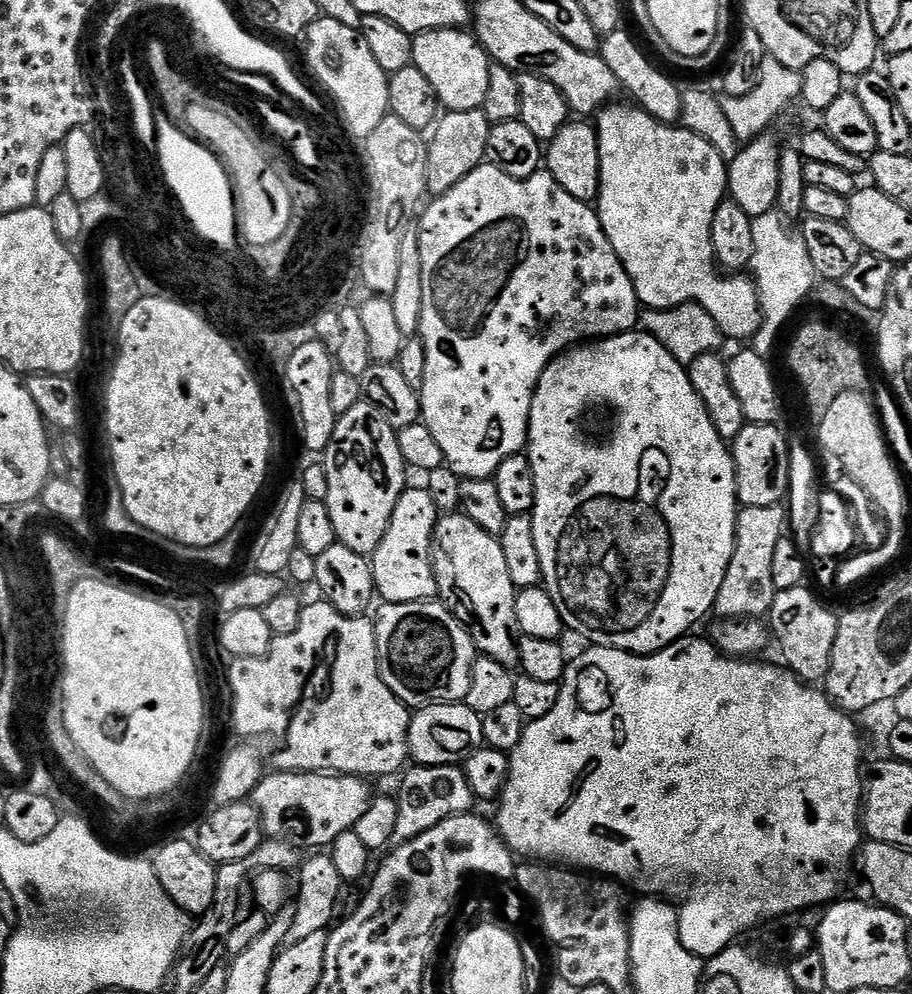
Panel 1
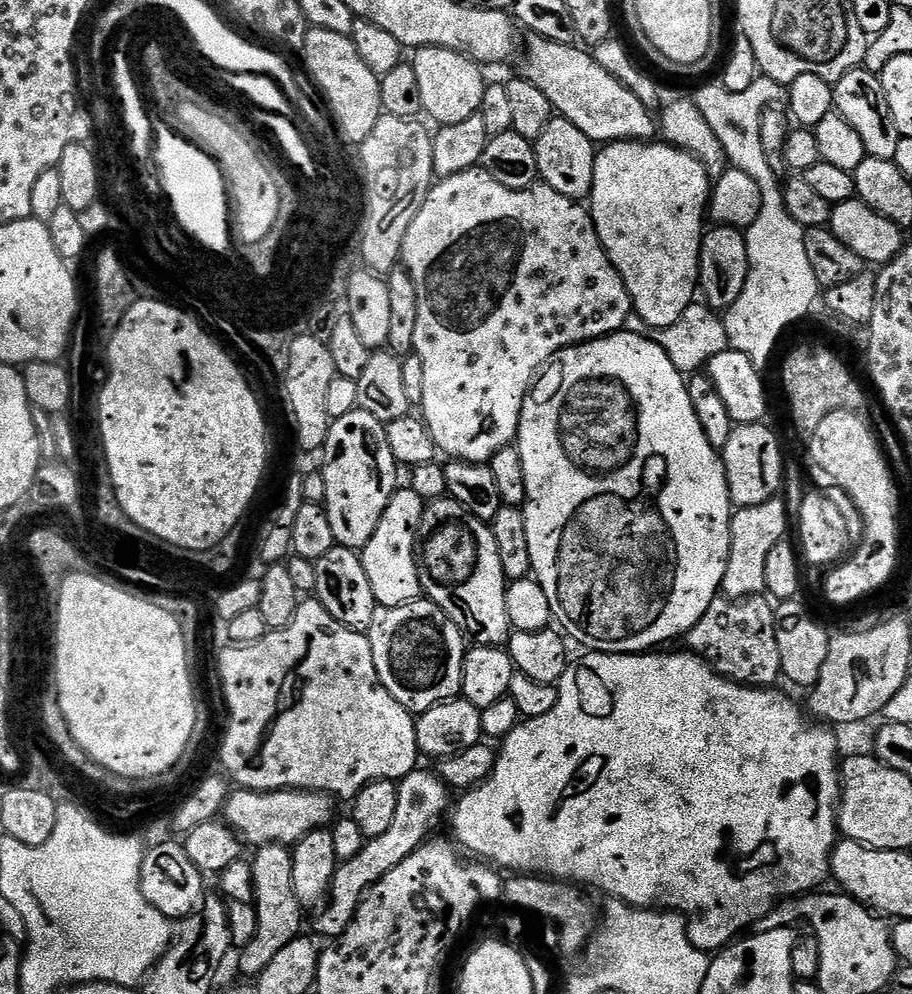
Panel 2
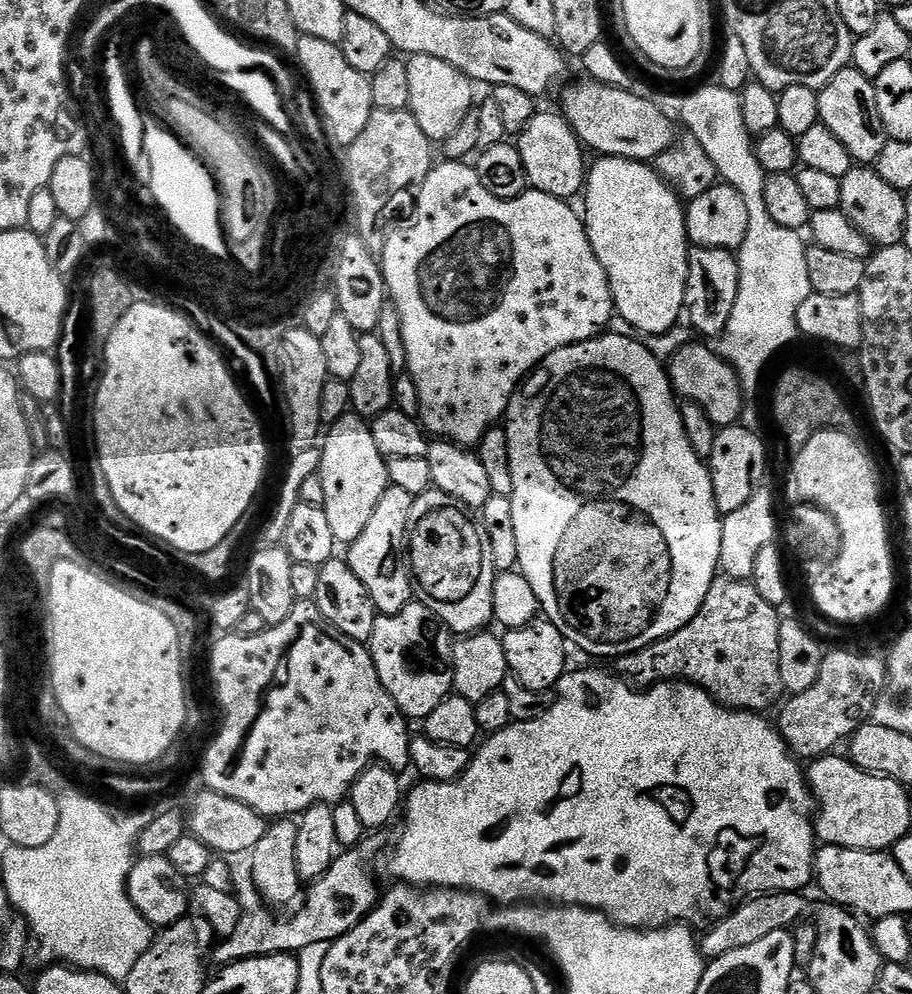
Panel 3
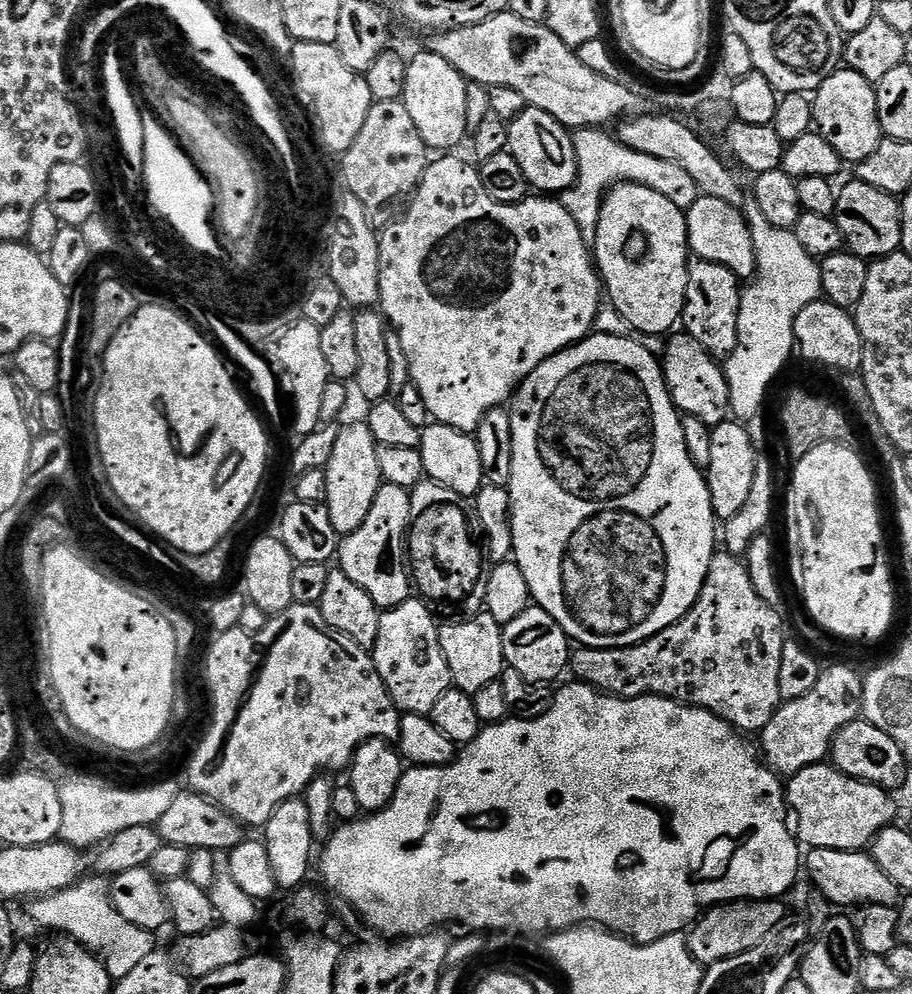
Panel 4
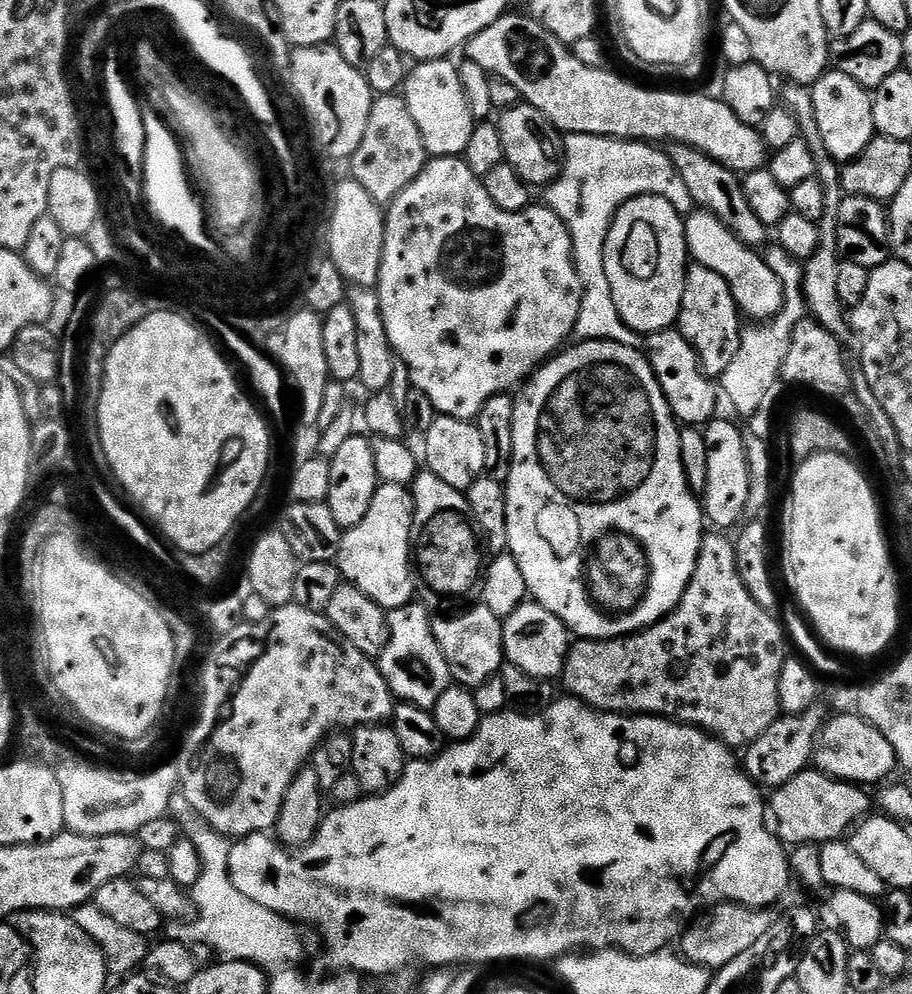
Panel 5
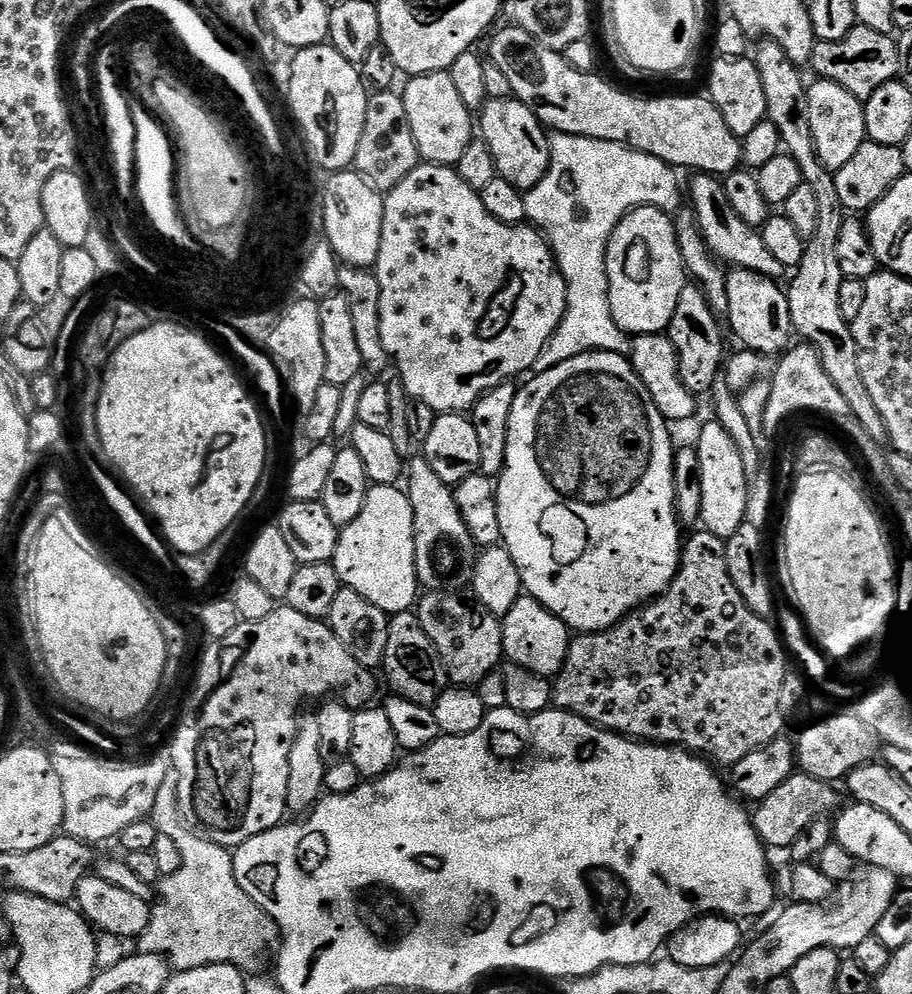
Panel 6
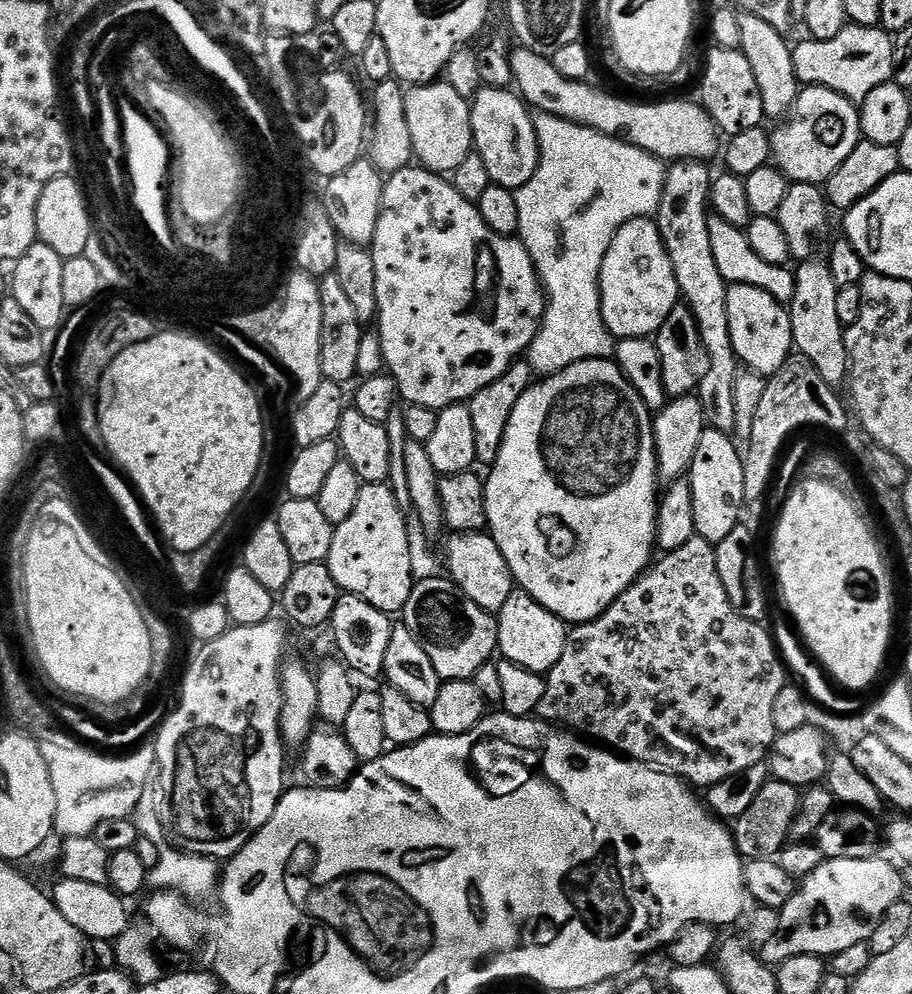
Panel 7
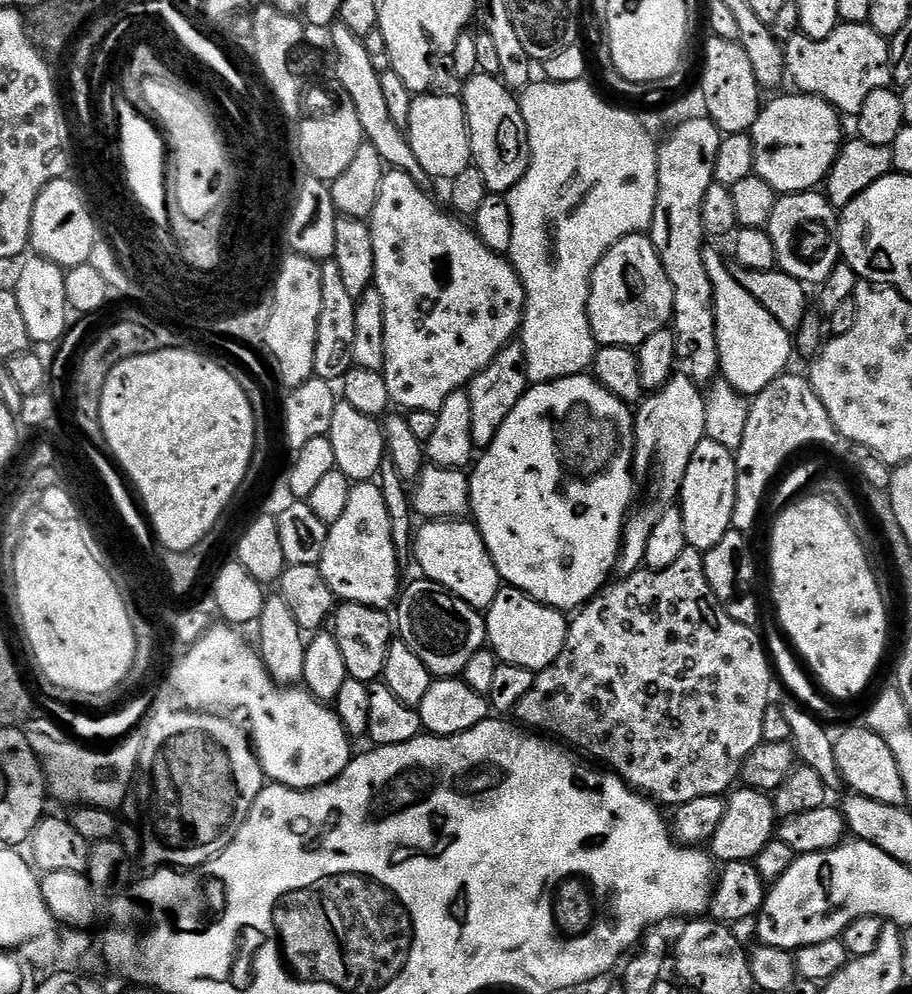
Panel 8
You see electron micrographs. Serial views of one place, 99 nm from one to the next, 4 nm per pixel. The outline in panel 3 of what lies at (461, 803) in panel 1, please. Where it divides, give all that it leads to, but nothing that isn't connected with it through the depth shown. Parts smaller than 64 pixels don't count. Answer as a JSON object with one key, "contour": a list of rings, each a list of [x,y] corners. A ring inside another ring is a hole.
{"contour":[[[371,838],[361,840],[354,848],[341,851],[330,870],[307,885],[302,896],[304,905],[293,916],[271,916],[268,912],[242,915],[232,936],[223,937],[221,944],[211,949],[211,963],[213,960],[216,966],[223,966],[255,956],[271,956],[274,952],[299,954],[306,946],[314,946],[314,942],[331,944],[333,940],[342,938],[354,930],[354,926],[358,926],[358,922],[362,922],[378,903],[376,872],[372,867],[379,852],[379,842]]]}

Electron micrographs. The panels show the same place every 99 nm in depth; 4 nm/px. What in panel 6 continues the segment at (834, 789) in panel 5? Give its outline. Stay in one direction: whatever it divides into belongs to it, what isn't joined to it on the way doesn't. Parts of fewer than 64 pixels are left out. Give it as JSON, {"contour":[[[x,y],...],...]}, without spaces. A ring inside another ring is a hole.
{"contour":[[[793,774],[786,778],[786,782],[782,782],[782,786],[774,790],[774,794],[759,801],[755,805],[756,812],[754,808],[751,813],[752,825],[756,827],[756,834],[761,842],[769,849],[791,849],[794,838],[798,838],[798,834],[802,834],[802,830],[806,830],[810,822],[831,817],[837,811],[836,792],[832,788],[835,787],[831,783],[803,774]]]}

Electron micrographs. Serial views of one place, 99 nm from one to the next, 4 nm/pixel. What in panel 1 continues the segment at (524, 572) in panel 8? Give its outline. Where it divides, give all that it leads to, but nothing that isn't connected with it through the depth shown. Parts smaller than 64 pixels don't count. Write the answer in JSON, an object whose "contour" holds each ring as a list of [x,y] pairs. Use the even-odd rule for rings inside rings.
{"contour":[[[643,330],[622,332],[618,336],[610,336],[595,342],[585,343],[569,351],[562,352],[546,366],[542,378],[536,387],[536,393],[530,406],[530,422],[528,423],[528,442],[526,445],[528,461],[532,463],[534,470],[534,490],[536,491],[536,504],[530,513],[534,526],[534,542],[538,542],[538,558],[542,561],[543,587],[548,589],[550,598],[554,598],[554,606],[558,606],[560,619],[564,621],[565,629],[570,633],[577,632],[580,636],[588,639],[589,645],[598,648],[617,648],[623,652],[631,652],[634,656],[650,656],[653,652],[660,652],[668,648],[676,640],[683,640],[689,635],[688,632],[707,612],[711,613],[716,606],[718,590],[722,590],[722,578],[726,578],[726,570],[730,566],[730,558],[734,558],[736,549],[736,514],[738,501],[736,498],[736,467],[732,461],[732,449],[714,430],[714,422],[710,422],[710,414],[706,414],[706,406],[702,406],[702,398],[698,398],[698,390],[688,377],[688,369],[671,356],[670,350]]]}

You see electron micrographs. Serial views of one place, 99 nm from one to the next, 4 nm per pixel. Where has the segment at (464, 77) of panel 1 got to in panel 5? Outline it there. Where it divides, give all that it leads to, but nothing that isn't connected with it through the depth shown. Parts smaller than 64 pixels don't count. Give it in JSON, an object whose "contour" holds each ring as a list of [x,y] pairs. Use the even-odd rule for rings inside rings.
{"contour":[[[451,59],[425,60],[417,63],[409,71],[407,80],[404,81],[402,95],[406,106],[410,106],[410,114],[414,122],[418,122],[418,130],[422,134],[424,148],[429,157],[454,156],[463,157],[466,145],[470,142],[470,134],[474,134],[477,120],[470,114],[470,102],[466,102],[466,90],[462,90],[462,78],[459,67]]]}

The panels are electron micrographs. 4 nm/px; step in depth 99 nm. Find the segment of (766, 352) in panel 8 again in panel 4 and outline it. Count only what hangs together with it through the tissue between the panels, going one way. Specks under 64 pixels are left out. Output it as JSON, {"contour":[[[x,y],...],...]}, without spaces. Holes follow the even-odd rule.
{"contour":[[[700,195],[694,206],[686,209],[688,217],[688,247],[691,255],[697,260],[718,262],[726,266],[741,281],[748,282],[756,274],[756,255],[754,242],[748,229],[748,217],[737,205],[722,202],[722,198],[710,198]]]}

